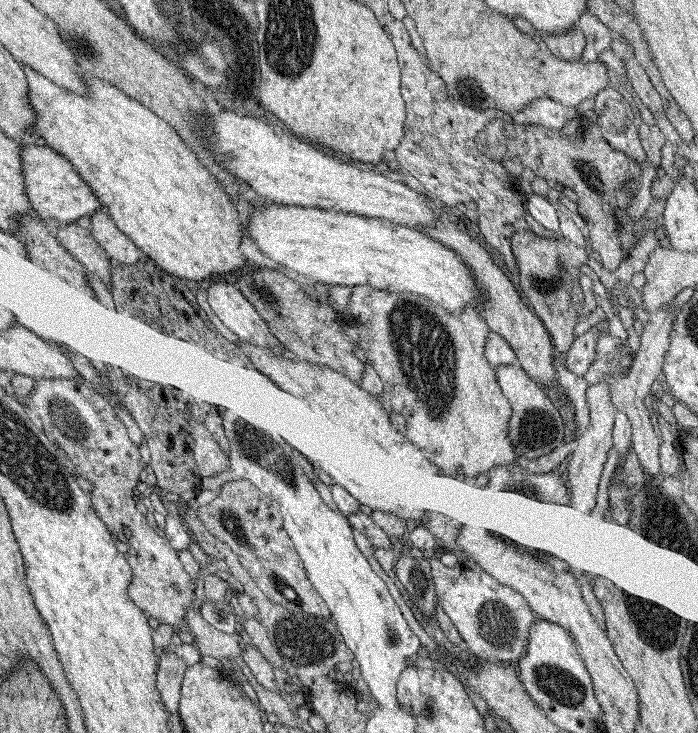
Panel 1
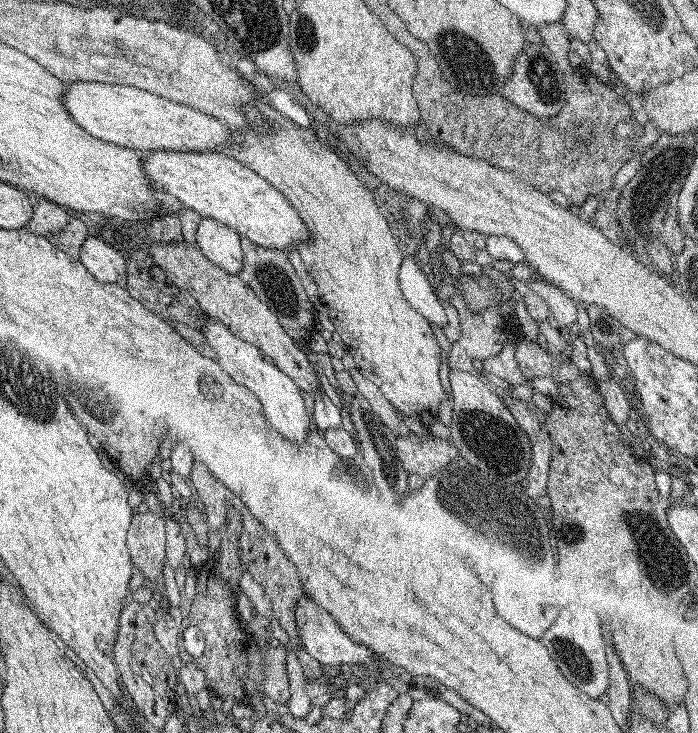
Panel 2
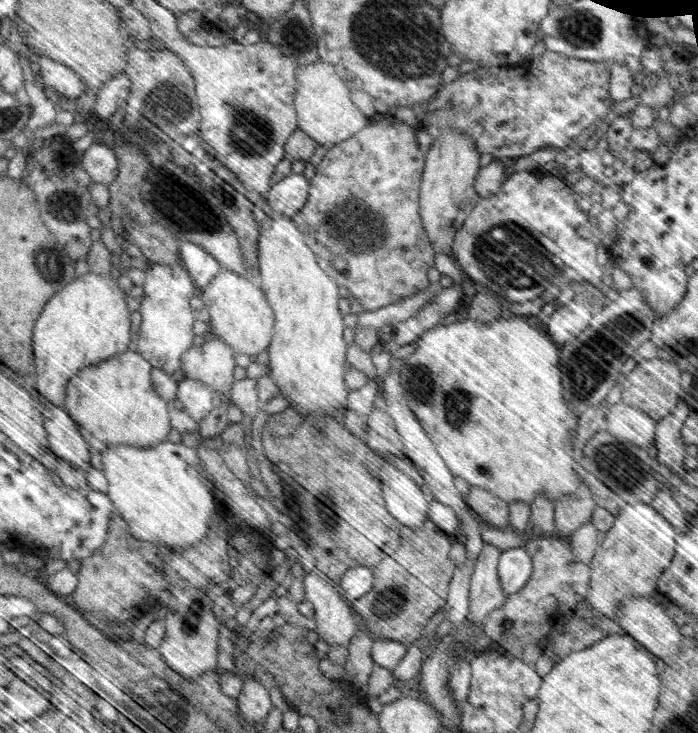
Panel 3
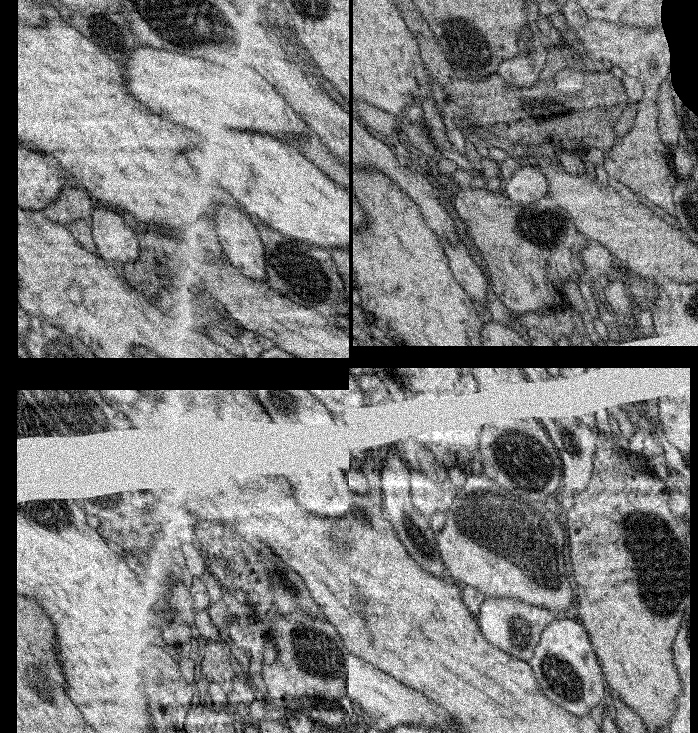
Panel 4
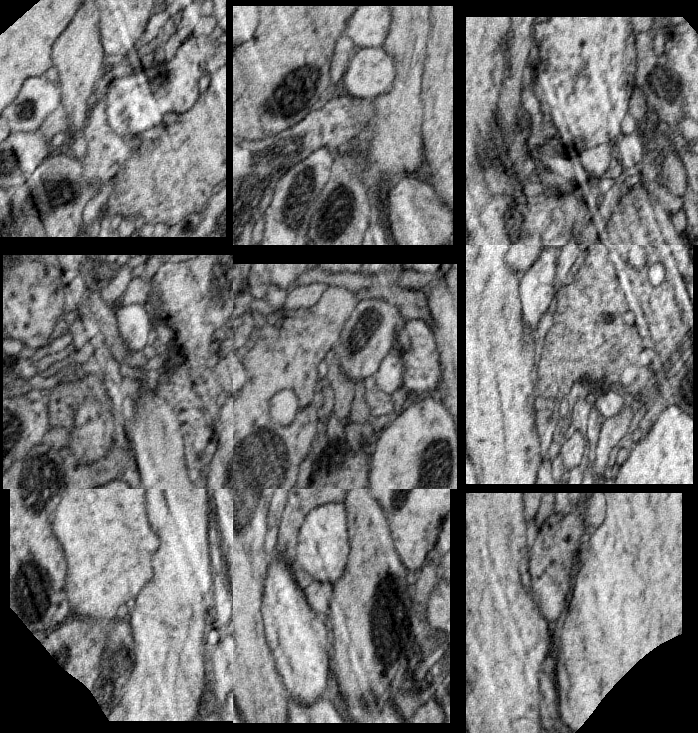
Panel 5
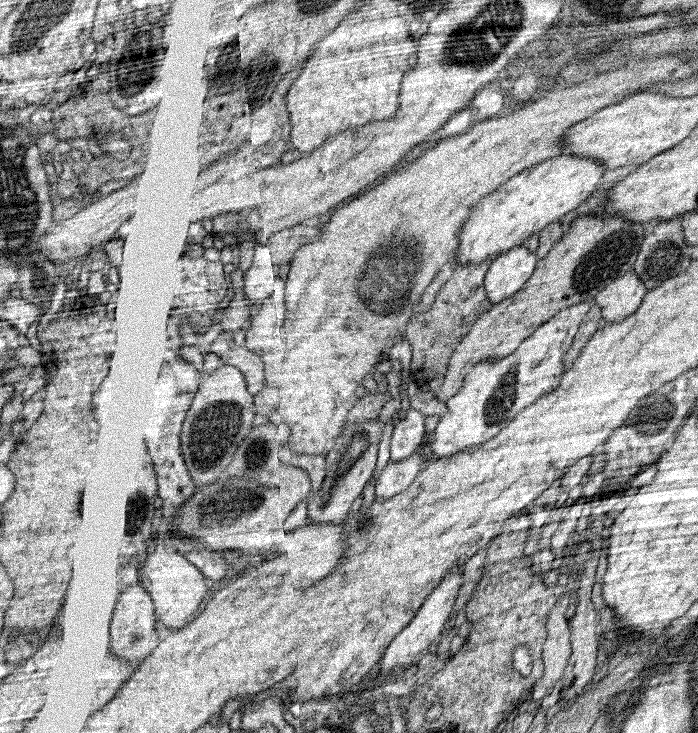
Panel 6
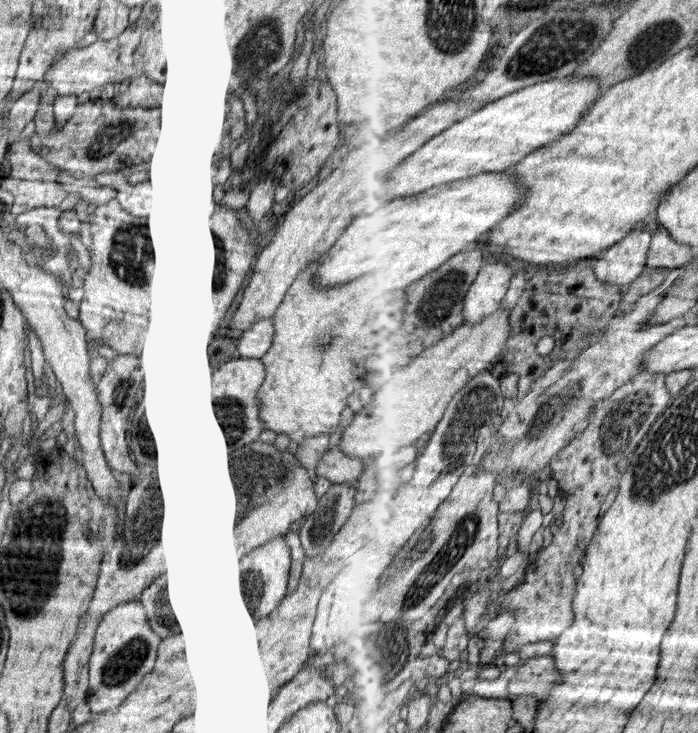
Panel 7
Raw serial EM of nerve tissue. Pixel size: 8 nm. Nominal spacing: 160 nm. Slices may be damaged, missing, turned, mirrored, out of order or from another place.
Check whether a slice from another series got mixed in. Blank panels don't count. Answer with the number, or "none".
3

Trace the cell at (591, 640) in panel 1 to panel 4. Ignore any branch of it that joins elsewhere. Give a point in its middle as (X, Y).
(510, 547)

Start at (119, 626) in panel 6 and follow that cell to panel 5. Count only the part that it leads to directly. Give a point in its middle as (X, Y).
(367, 26)

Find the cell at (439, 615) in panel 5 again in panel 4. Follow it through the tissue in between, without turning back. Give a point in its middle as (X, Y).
(115, 241)

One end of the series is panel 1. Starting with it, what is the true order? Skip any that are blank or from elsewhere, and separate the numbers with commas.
1, 7, 4, 2, 6, 5

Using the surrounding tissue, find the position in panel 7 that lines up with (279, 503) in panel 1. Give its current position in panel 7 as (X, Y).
(428, 510)

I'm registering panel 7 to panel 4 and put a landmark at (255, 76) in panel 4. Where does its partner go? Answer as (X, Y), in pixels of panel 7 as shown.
(493, 112)

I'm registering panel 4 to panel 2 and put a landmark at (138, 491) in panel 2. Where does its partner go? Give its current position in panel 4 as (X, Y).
(140, 562)

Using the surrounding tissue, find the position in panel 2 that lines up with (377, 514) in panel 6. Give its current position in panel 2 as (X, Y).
(345, 473)

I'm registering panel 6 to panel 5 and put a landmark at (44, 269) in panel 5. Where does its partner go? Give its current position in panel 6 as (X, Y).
(39, 196)

